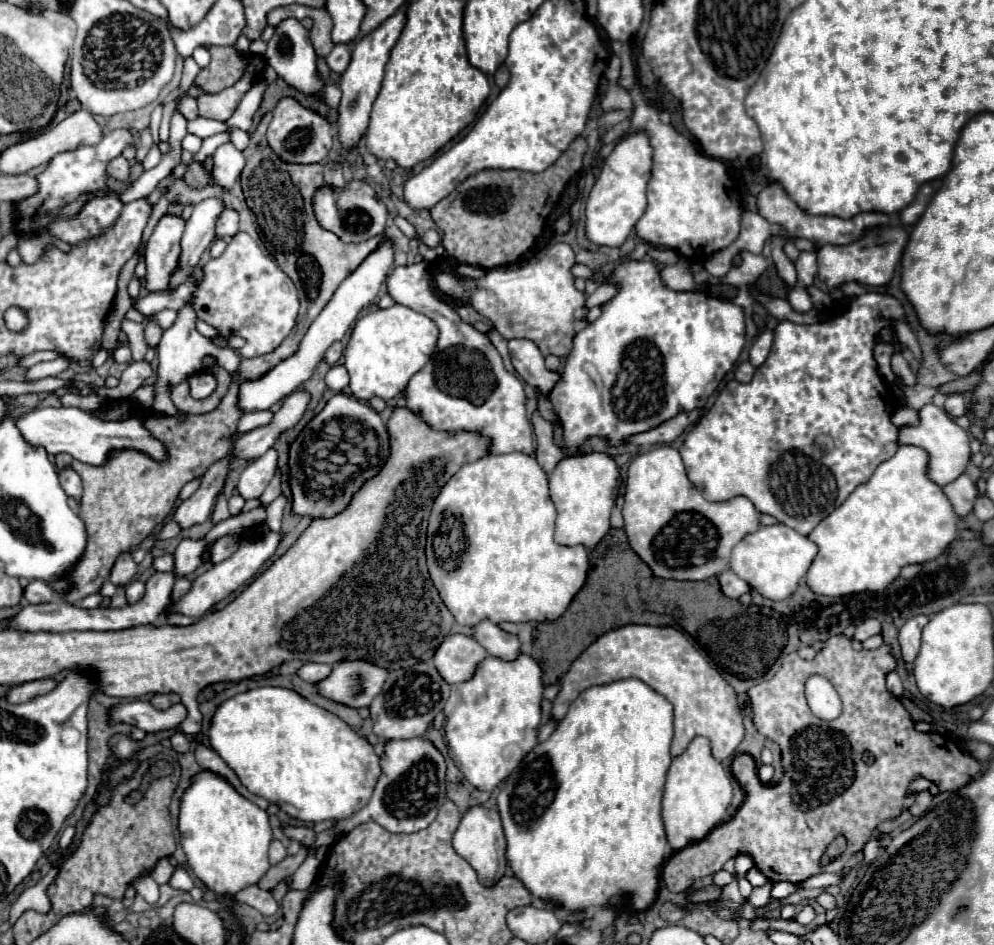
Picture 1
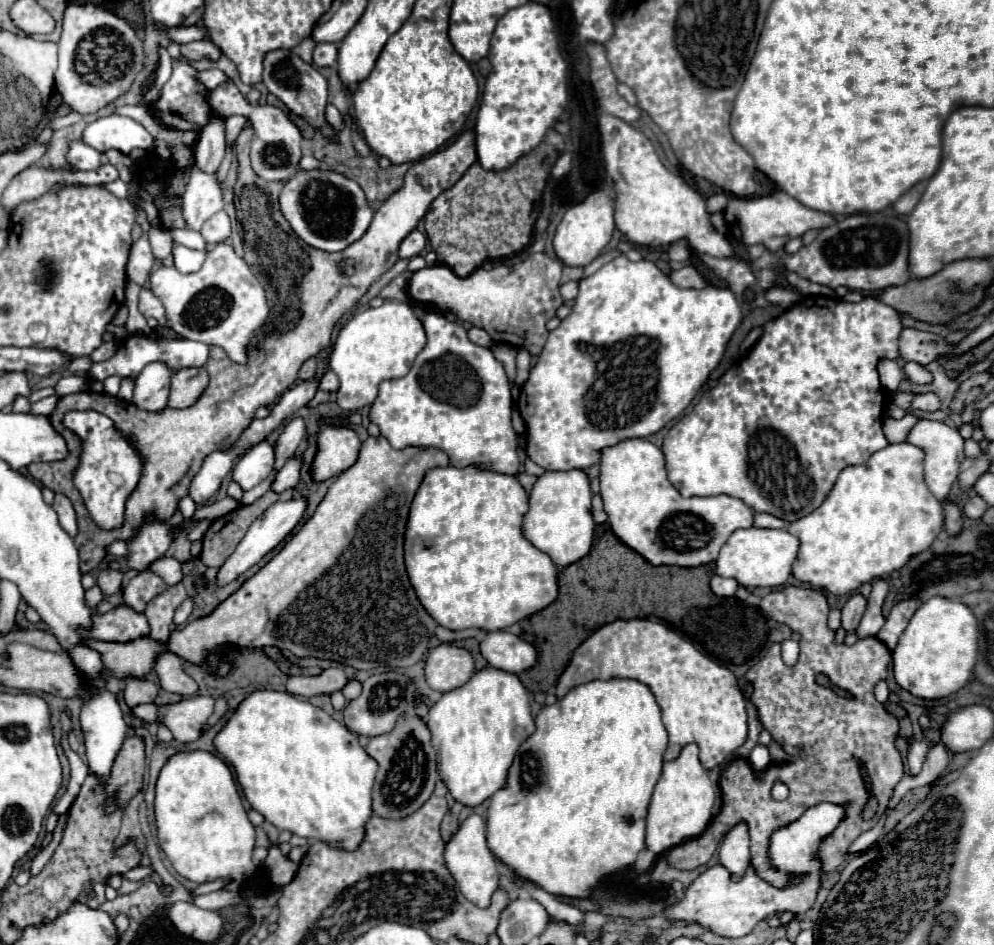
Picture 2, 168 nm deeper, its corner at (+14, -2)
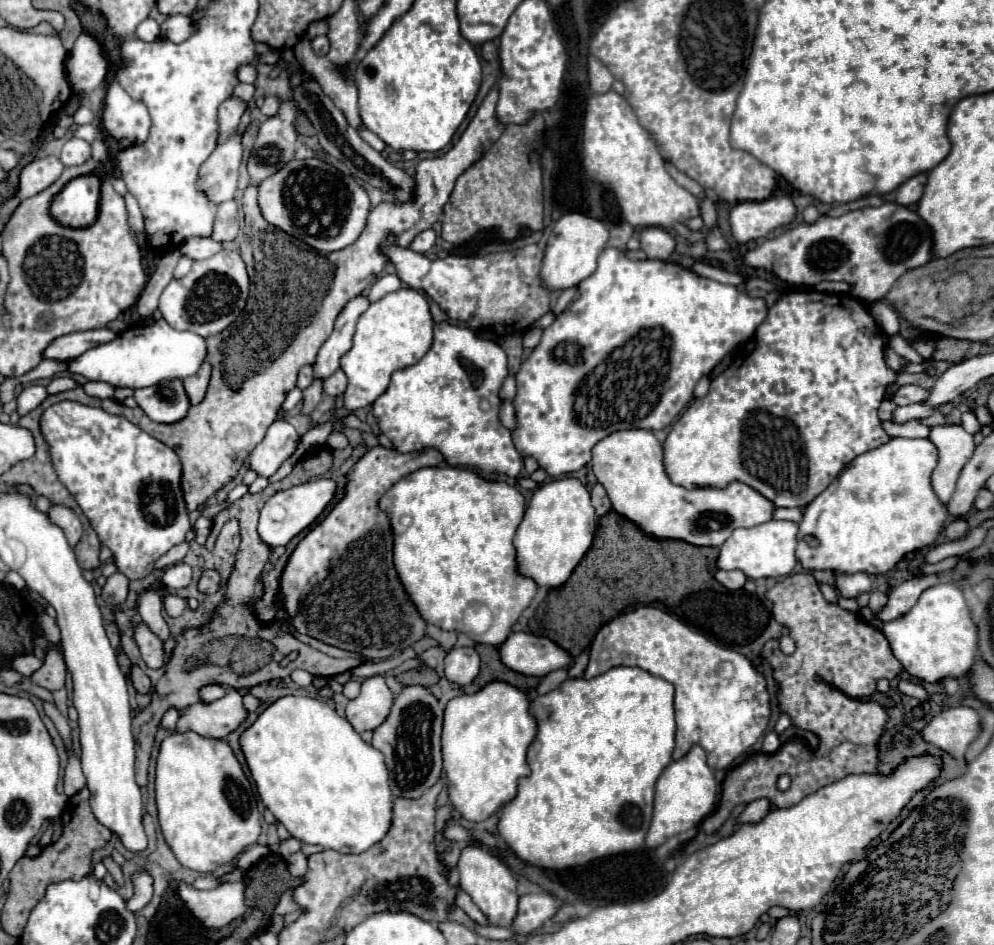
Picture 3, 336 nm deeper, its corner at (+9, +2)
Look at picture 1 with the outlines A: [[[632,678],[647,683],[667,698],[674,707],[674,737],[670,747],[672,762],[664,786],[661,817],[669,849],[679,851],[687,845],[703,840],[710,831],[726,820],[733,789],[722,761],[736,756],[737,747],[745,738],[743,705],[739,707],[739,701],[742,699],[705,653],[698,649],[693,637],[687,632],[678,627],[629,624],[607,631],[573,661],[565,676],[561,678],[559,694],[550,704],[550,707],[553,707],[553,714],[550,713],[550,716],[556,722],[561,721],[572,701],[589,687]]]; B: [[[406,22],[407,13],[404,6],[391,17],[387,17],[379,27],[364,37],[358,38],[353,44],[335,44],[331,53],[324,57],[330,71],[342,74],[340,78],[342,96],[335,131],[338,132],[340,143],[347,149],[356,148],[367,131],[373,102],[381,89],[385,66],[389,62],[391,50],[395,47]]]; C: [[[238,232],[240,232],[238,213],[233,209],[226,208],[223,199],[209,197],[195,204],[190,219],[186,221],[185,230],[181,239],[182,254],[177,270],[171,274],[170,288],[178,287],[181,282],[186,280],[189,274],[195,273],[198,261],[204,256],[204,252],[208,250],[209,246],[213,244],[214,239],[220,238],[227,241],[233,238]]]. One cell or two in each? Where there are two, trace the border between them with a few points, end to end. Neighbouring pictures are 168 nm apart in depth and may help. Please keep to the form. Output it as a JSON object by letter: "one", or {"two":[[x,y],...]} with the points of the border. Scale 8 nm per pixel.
{"A":{"two":[[672,758],[680,754],[696,736],[701,735],[709,741],[711,753],[721,762]]},"B":{"two":[[353,44],[351,46],[350,60],[341,73]]},"C":{"two":[[225,207],[215,222],[216,237]]}}

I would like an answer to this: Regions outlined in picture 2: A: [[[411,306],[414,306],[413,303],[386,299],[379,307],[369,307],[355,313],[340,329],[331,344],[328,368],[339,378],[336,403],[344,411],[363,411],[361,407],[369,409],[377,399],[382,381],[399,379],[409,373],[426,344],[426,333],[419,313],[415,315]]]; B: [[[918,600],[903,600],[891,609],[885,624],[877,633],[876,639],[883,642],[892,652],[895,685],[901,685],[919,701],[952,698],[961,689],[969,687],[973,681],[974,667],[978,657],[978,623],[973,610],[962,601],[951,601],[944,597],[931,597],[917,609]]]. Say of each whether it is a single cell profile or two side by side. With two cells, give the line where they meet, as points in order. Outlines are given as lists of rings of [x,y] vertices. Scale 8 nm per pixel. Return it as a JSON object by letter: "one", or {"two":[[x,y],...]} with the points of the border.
{"A":"one","B":{"two":[[917,609],[898,637],[896,647],[891,651]]}}

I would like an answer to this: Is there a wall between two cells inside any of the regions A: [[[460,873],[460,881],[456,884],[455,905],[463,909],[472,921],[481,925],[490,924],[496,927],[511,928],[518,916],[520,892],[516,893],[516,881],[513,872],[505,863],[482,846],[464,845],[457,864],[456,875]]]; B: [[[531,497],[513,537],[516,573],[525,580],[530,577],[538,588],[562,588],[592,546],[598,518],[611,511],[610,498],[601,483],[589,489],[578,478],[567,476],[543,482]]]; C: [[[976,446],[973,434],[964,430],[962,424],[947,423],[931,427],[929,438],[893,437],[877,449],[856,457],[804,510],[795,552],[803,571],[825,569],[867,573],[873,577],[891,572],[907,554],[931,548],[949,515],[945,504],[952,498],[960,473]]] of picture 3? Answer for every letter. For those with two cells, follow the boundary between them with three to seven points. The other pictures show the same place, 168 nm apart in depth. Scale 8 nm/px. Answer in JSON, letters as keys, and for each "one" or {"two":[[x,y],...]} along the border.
{"A":{"two":[[456,884],[470,897],[489,923]]},"B":{"two":[[590,489],[588,491],[590,502],[598,517]]},"C":{"two":[[929,437],[937,449],[937,461],[931,472],[930,484],[937,498],[944,504]]}}

